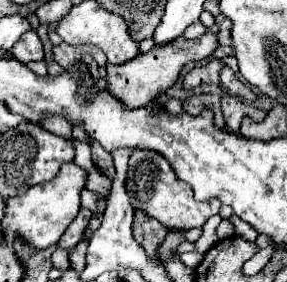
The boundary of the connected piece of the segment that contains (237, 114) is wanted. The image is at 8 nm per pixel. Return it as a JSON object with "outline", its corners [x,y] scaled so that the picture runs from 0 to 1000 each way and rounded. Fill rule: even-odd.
{"outline":[[[787,330],[767,337],[774,344],[774,408],[780,408],[780,429],[794,443],[794,457],[808,472],[829,472],[836,465],[836,436],[850,415],[871,415],[885,429],[913,429],[927,415],[920,394],[878,379],[878,372],[857,372],[843,365],[836,351],[815,351],[815,344],[794,344]]]}

